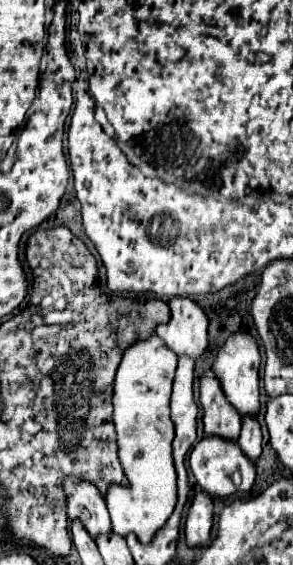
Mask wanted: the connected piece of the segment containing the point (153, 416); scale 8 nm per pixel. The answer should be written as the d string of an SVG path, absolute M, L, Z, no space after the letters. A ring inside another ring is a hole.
M156 335L150 337L150 341L140 341L138 345L130 347L122 363L116 371L114 379L114 425L118 433L118 457L122 463L122 469L130 481L130 487L112 485L106 493L106 505L112 519L112 531L128 537L134 533L140 543L150 543L154 535L164 527L166 519L172 515L176 505L176 471L172 463L172 439L174 439L174 423L170 419L170 393L172 393L172 381L176 373L178 357L158 341Z

